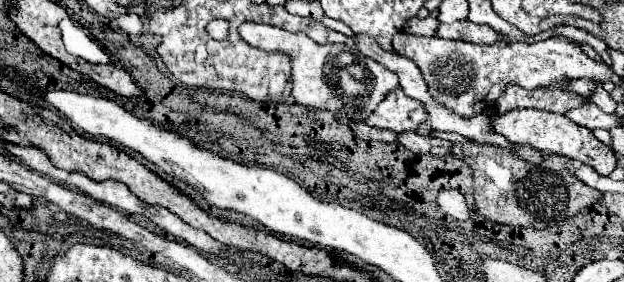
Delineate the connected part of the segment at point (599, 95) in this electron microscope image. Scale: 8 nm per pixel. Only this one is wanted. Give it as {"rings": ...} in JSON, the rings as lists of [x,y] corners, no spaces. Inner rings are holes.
{"rings":[[[602,82],[596,84],[596,90],[594,90],[594,94],[592,94],[590,100],[592,100],[596,106],[608,110],[608,92],[604,90],[604,84],[602,84]]]}

